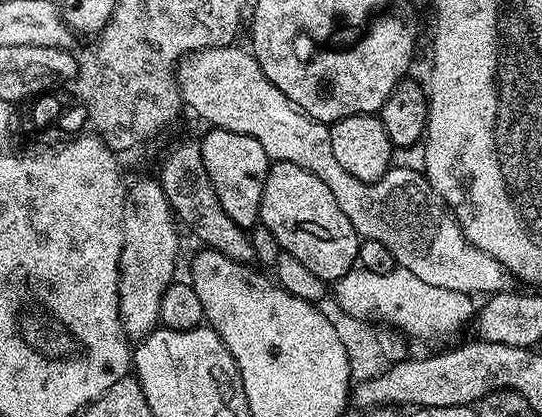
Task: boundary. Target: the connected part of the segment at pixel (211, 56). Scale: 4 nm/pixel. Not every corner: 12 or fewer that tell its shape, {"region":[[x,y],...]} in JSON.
{"region":[[250,49],[177,63],[208,127],[253,136],[333,192],[360,239],[425,284],[472,296],[509,275],[418,169],[349,176],[331,128]]}

